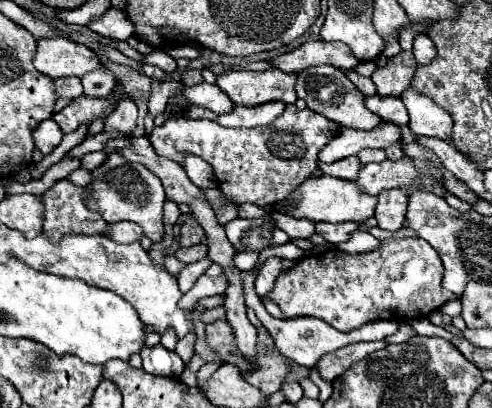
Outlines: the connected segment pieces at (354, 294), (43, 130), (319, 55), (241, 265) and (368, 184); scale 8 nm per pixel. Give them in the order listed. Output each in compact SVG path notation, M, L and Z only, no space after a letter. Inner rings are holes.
M392 237L392 239L382 239L378 249L368 253L350 255L350 253L342 253L340 249L330 249L320 255L302 257L292 269L280 273L268 297L280 305L286 319L310 315L324 319L338 331L352 331L376 319L410 321L410 319L428 317L432 311L436 311L450 299L462 301L462 295L452 295L450 291L444 291L442 271L444 271L442 261L434 251L434 247L430 247L430 243L424 243L424 239L420 237L402 237L402 239Z
M48 119L34 129L34 141L36 141L36 147L42 151L42 155L48 155L54 147L58 147L62 137L64 133L60 131L58 123L54 123L54 119Z
M316 39L316 41L306 41L298 49L276 57L272 63L276 69L282 69L284 73L298 73L310 65L332 65L346 71L354 69L358 59L352 55L346 43L340 41L326 43L322 39Z
M260 251L236 252L233 257L234 265L241 271L250 270L258 261Z
M404 157L400 161L382 161L382 163L368 163L360 169L360 177L356 185L366 195L378 195L382 189L404 187L414 183L420 177L414 163Z

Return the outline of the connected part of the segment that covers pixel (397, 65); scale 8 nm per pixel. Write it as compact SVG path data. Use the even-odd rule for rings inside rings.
M402 51L396 57L388 59L386 67L378 67L372 73L372 81L378 89L380 97L392 95L392 97L400 97L400 93L410 85L414 71L416 71L416 59L410 51Z

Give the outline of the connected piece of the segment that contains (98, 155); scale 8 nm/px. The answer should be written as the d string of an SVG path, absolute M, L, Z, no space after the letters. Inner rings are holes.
M94 151L94 153L86 153L82 155L82 169L86 171L92 171L94 167L102 165L106 161L106 155L102 151Z

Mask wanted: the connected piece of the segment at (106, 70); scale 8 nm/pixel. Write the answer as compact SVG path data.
M100 63L100 67L96 67L96 71L90 71L88 75L82 77L82 87L86 95L92 97L108 97L114 87L118 85L118 75L110 69L110 65Z

